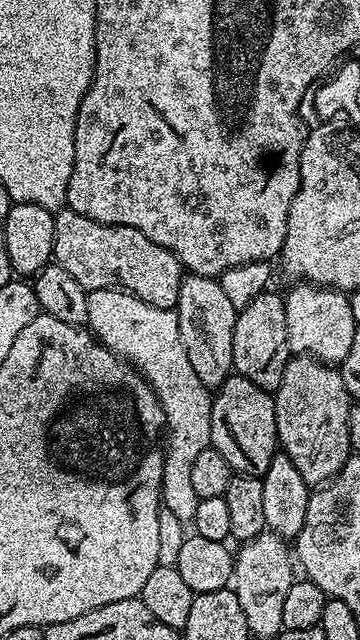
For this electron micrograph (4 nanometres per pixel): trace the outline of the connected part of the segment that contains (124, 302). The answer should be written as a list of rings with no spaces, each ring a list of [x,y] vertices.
[[[92,288],[87,291],[88,298],[88,328],[108,350],[112,350],[118,359],[126,361],[130,367],[136,369],[150,384],[156,394],[160,406],[166,415],[168,429],[168,443],[164,451],[164,474],[162,475],[161,503],[179,520],[189,525],[196,514],[199,498],[192,486],[192,461],[200,455],[200,450],[211,447],[212,434],[212,392],[200,382],[196,370],[192,370],[192,362],[188,362],[188,354],[184,350],[184,342],[180,342],[180,326],[178,313],[173,308],[152,306],[131,292],[124,292],[120,288]]]

